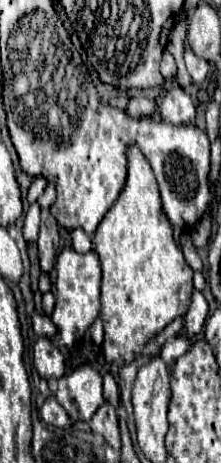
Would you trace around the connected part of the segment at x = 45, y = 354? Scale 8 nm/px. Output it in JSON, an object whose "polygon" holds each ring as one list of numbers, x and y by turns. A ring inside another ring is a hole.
{"polygon":[[40,337,36,341,36,345,34,345,34,367,38,369,38,375,42,379,64,375,64,357,52,339]]}

